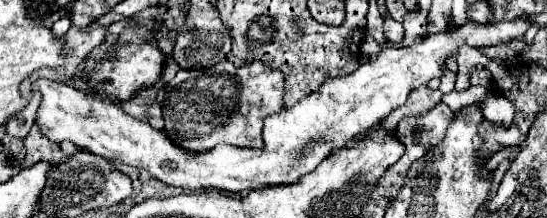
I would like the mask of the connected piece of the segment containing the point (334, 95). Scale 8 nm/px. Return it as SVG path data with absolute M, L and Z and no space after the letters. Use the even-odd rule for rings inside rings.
M524 18L502 24L468 22L458 30L432 34L422 42L406 48L386 46L372 62L362 64L356 72L340 78L330 78L320 86L318 92L302 98L296 106L268 116L264 120L264 126L272 126L272 136L264 134L264 146L260 150L222 144L206 154L188 154L186 150L174 146L166 138L164 130L154 130L146 120L128 116L118 104L86 96L72 86L52 80L34 82L34 90L40 90L42 94L42 102L36 112L36 124L40 132L52 142L70 140L76 146L94 152L96 156L148 170L154 178L178 188L188 188L194 192L210 188L222 192L240 192L246 188L252 190L280 186L296 182L302 174L314 170L334 150L344 148L354 136L378 126L392 110L408 100L408 94L414 88L424 86L432 78L440 78L446 56L458 50L462 44L482 48L510 42L512 38L522 36L528 26L530 24ZM308 144L314 144L314 148L306 150Z

